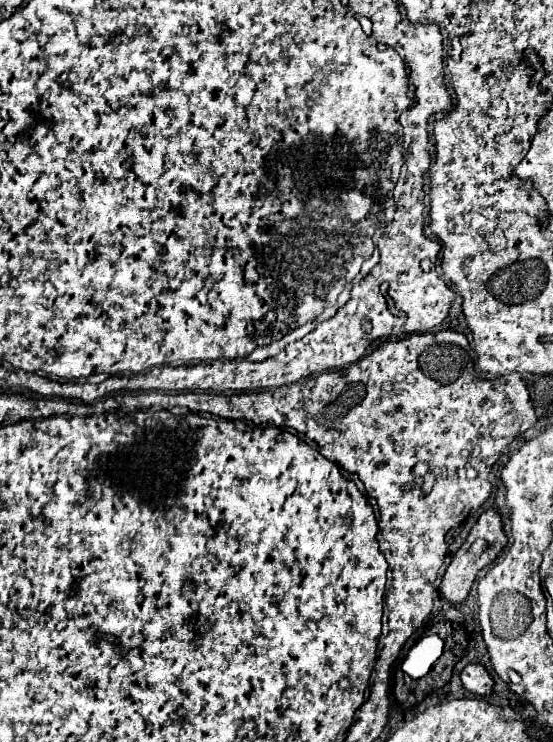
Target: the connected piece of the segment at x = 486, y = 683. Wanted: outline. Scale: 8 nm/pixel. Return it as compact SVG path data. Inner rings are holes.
M481 664L465 666L465 670L461 672L461 682L463 682L465 690L469 690L471 694L477 694L477 696L489 696L493 692L493 684L495 684L491 674Z

